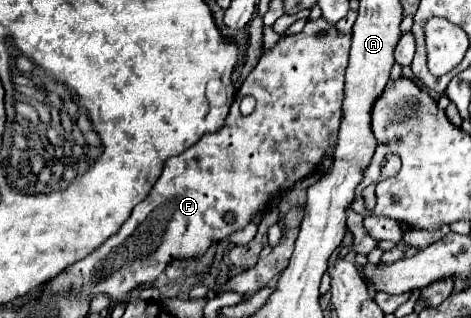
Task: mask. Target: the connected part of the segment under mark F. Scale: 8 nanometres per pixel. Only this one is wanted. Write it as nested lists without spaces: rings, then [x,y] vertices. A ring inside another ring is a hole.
[[[318,18],[308,22],[296,36],[282,38],[272,50],[264,50],[258,66],[250,72],[242,88],[236,92],[234,104],[220,130],[206,134],[198,144],[186,152],[172,156],[162,170],[162,176],[134,210],[122,228],[98,246],[90,256],[66,268],[50,280],[50,290],[82,290],[90,298],[108,294],[112,300],[124,300],[130,290],[140,284],[154,282],[174,258],[198,258],[210,248],[210,242],[228,238],[230,232],[246,226],[258,210],[266,210],[270,200],[284,194],[296,182],[312,174],[324,160],[328,144],[336,140],[338,122],[342,120],[342,90],[344,70],[348,64],[350,36],[336,32],[334,24]],[[326,32],[326,38],[318,40],[316,34]],[[244,96],[256,98],[256,108],[250,116],[242,116],[238,106]],[[232,212],[234,220],[226,222],[226,214]]]

